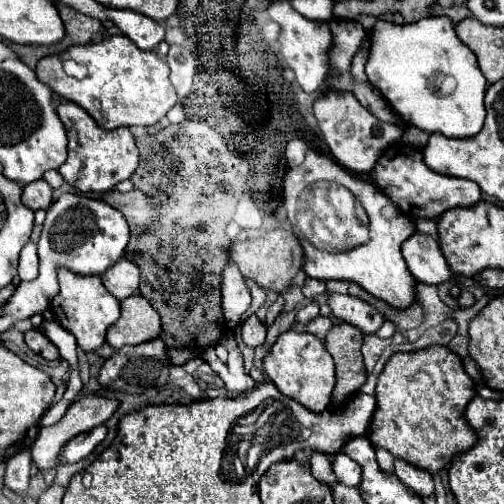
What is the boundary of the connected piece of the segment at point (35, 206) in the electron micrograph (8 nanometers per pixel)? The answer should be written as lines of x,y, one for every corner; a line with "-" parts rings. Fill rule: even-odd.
35,180
23,186
23,204
31,210
47,210
51,204
51,186
45,180

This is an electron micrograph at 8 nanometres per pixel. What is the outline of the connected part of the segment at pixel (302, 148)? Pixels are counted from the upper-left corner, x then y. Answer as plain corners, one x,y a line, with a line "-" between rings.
299,138
291,140
291,142
287,144
287,148
285,148
287,166
289,166
289,168
299,166
299,164
303,162
303,158
305,158
305,152
307,152
307,144
305,144
303,140
299,140

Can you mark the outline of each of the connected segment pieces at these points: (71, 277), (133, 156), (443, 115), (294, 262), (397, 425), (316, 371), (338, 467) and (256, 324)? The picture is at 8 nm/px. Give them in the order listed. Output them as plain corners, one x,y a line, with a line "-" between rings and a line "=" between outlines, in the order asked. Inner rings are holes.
59,268
57,278
59,294
51,300
49,310
53,312
55,320
77,338
79,348
83,348
85,352
95,352
105,342
107,328
115,324
119,318
119,300
113,294
109,294
109,290
101,282
101,276
97,274
83,276
67,268
=
63,102
57,108
57,116
65,124
69,138
69,156
65,164
59,168
59,174
67,184
81,192
107,192
113,190
117,182
131,178
139,164
139,154
135,146
135,138
129,128
103,130
95,124
95,120
77,104
=
431,16
413,24
391,24
379,20
369,33
371,48
369,58
365,65
365,73
369,83
391,104
391,108
401,114
401,120
405,124
417,126
425,132
441,132
449,138
469,138
475,136
485,120
485,108
483,108
483,96
487,88
487,80
481,74
475,54
457,38
453,30
453,22
445,16
-
447,78
453,78
453,88
443,86
=
277,228
277,230
267,232
261,238
235,242
231,246
231,260
237,262
237,266
245,278
253,278
263,288
269,288
269,290
275,290
281,294
289,286
291,278
303,266
303,248
299,244
299,238
293,232
=
431,346
419,352
397,352
393,354
375,386
375,414
365,432
369,442
375,448
389,450
395,458
411,462
429,472
439,472
451,462
451,458
463,450
469,450
475,444
475,434
463,420
463,410
469,400
475,396
475,382
465,374
461,358
445,346
=
297,330
279,334
273,348
263,358
263,370
281,394
297,400
311,412
323,412
327,408
335,386
335,362
317,336
=
343,452
333,456
331,462
333,474
337,476
337,482
343,486
359,486
361,482
361,466
357,462
353,462
349,456
345,456
=
255,314
241,322
241,336
247,346
251,346
251,348
261,346
265,342
265,334
267,334
267,326
263,322
259,322

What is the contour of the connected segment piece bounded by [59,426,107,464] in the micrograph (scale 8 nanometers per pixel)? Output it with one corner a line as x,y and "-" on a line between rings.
97,426
89,432
83,432
83,434
77,434
75,438
71,438
63,448
61,448
61,454
59,454
59,462
61,464
75,464
79,460
85,460
93,448
105,438
107,434
107,428
105,426

